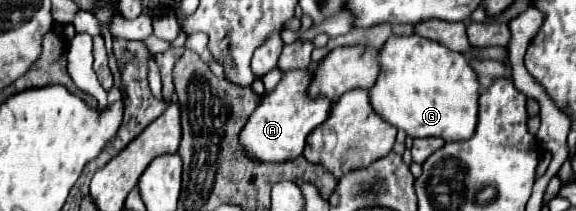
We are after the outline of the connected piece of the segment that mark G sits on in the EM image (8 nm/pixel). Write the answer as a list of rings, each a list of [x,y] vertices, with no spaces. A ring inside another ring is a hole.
[[[416,33],[392,35],[378,51],[378,67],[380,73],[378,81],[370,89],[370,103],[384,121],[402,129],[408,137],[442,137],[446,141],[462,141],[474,135],[480,85],[474,69],[462,53],[450,51],[438,41],[426,41],[426,37],[418,37]]]

